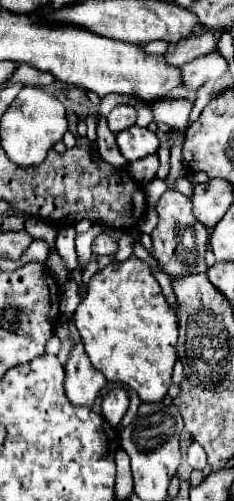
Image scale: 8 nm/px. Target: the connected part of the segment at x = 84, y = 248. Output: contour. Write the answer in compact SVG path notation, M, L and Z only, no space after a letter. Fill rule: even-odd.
M95 222L91 230L87 230L87 232L83 232L83 234L77 234L77 238L75 238L77 256L79 256L79 260L81 260L83 270L85 270L87 262L89 262L89 258L91 258L91 244L93 244L95 236L97 236L101 230L103 230L103 224L101 224L101 222Z

